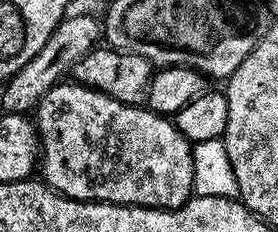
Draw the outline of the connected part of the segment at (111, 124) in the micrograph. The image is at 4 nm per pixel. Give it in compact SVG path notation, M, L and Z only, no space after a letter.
M61 80L55 86L49 88L40 99L40 105L34 111L36 130L40 133L40 160L38 163L38 174L44 185L52 190L57 190L68 198L79 202L113 202L119 206L148 206L152 210L177 210L179 206L185 206L189 198L193 197L194 191L194 160L192 159L193 143L177 128L171 117L156 114L143 105L127 106L110 96L106 96L101 90L95 90L84 86L81 82Z

